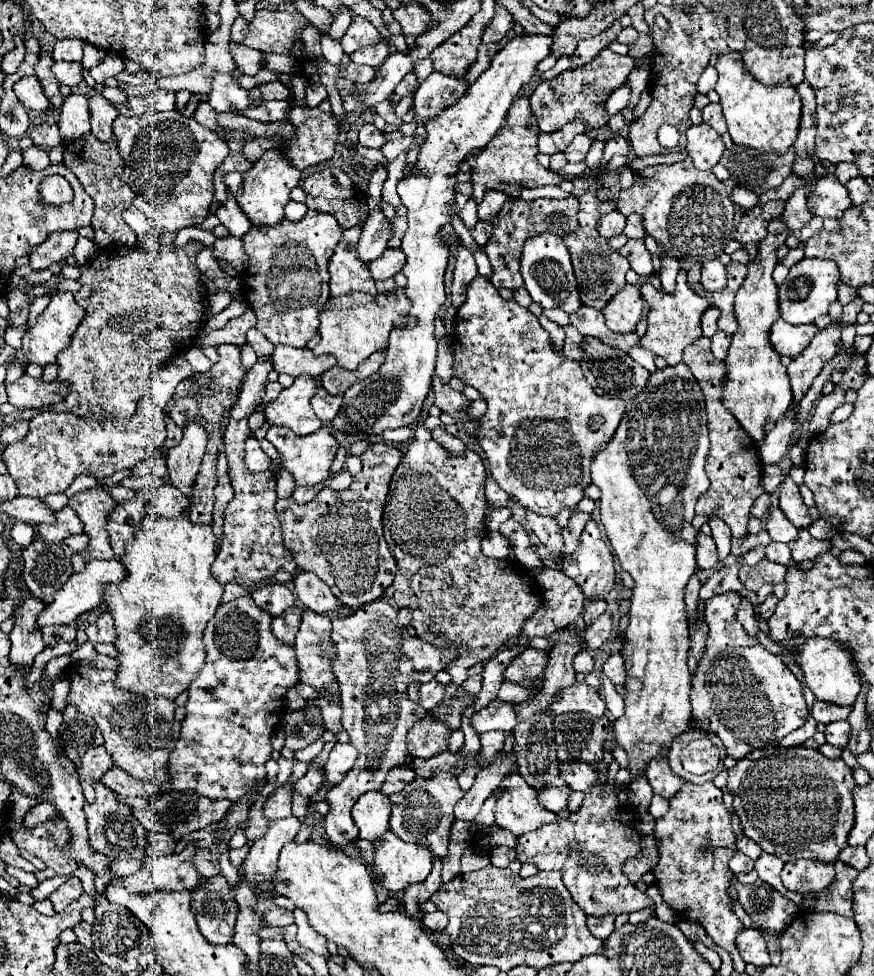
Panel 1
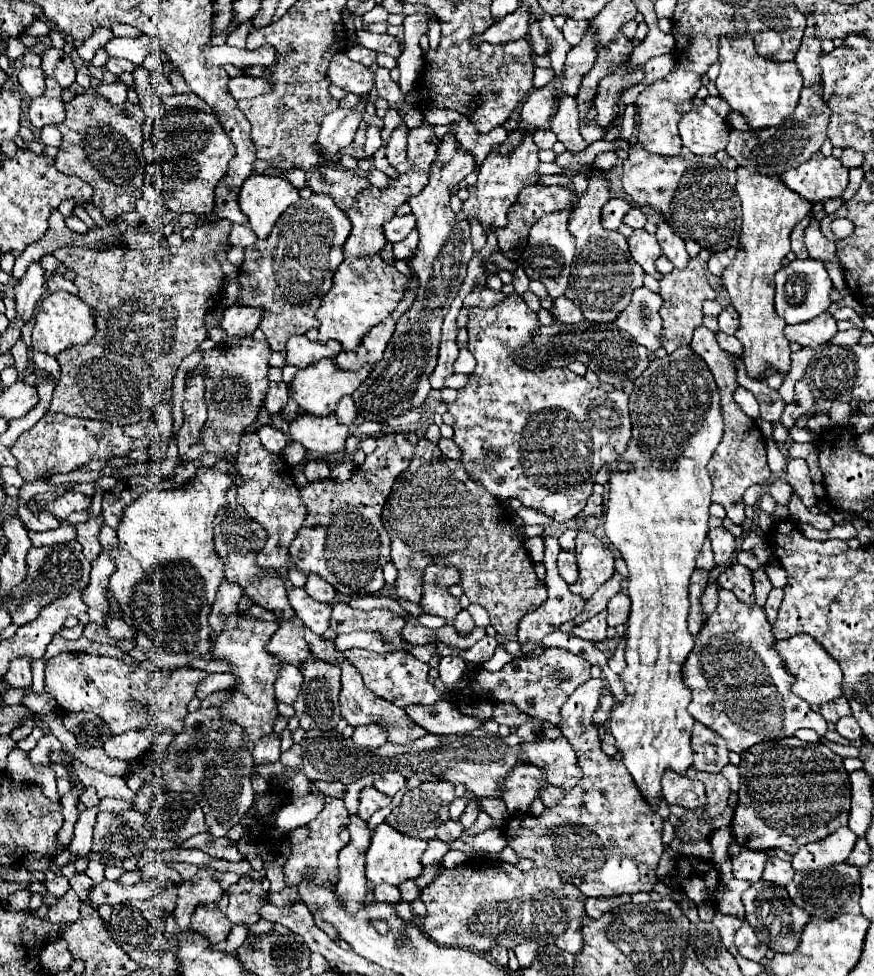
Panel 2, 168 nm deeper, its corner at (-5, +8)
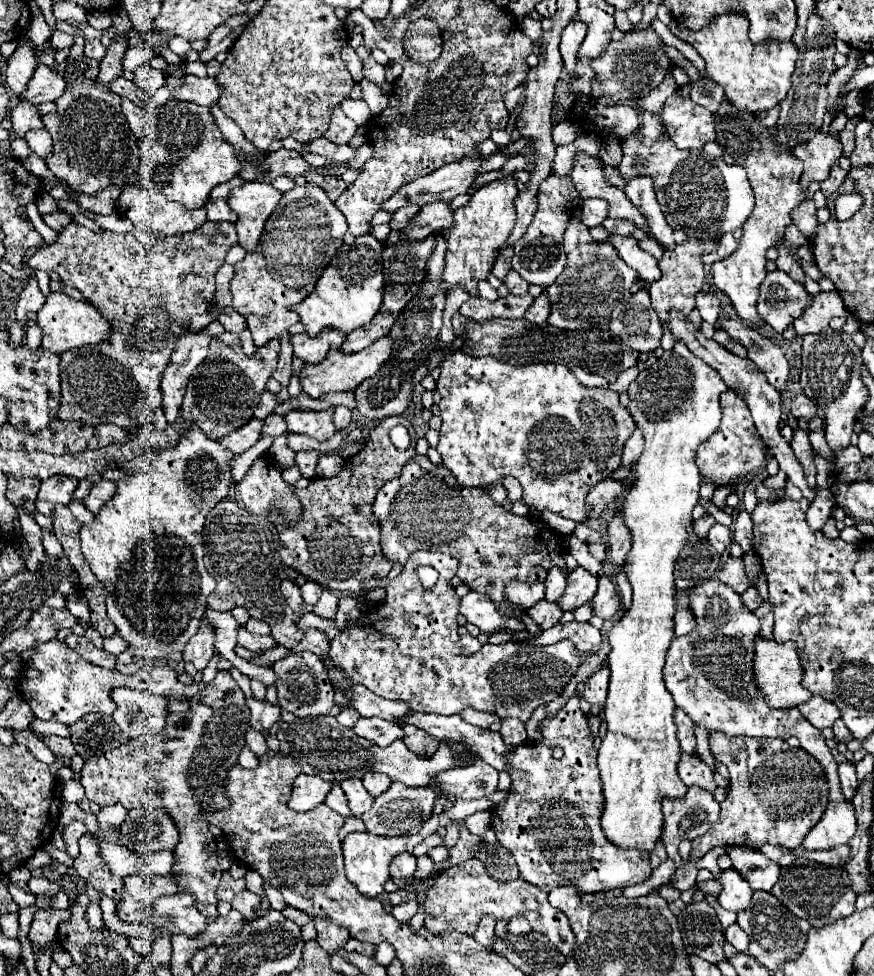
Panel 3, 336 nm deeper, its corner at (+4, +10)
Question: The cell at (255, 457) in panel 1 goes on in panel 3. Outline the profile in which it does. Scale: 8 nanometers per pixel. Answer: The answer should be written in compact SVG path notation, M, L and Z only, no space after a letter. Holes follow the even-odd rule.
M270 414L266 420L264 420L264 426L262 426L262 436L280 436L288 432L288 426L286 426L286 420L284 416L278 416L278 414Z

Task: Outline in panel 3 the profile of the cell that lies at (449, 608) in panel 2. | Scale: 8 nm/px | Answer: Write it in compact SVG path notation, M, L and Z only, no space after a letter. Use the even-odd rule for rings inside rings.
M428 550L414 552L408 558L404 572L388 582L386 598L378 604L378 608L362 612L356 624L346 626L334 636L334 640L330 642L330 658L354 684L364 684L376 696L382 696L386 700L406 702L416 712L450 716L458 714L464 708L474 708L480 712L492 712L498 718L516 716L526 722L538 706L556 698L572 680L574 672L580 666L580 652L570 640L562 640L550 646L532 646L520 642L506 642L498 646L484 644L480 652L470 656L462 656L460 644L446 646L444 642L444 646L434 646L434 628L458 628L456 616L450 616L450 612L458 612L460 600L452 586L456 568L458 560L448 554ZM418 566L432 566L438 572L438 582L432 588L424 588L418 580Z

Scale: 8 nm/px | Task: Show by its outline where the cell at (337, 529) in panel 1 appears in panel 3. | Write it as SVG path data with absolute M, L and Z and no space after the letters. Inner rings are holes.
M390 416L382 420L372 432L368 444L352 458L346 460L342 472L334 478L314 478L304 490L296 490L302 514L292 528L278 532L282 560L304 574L306 578L340 592L368 592L384 586L384 580L392 564L382 554L380 546L380 524L372 512L376 492L388 482L400 476L404 464L414 456L416 434L412 424L404 416ZM404 424L410 430L412 444L400 452L390 442L388 432L392 426ZM348 576L346 580L342 580Z

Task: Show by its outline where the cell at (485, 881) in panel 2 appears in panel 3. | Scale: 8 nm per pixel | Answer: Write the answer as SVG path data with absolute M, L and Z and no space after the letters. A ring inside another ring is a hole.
M466 860L460 866L454 866L446 872L442 872L432 888L426 894L426 920L424 920L424 928L432 934L440 934L446 930L458 930L464 934L474 934L476 926L480 922L480 918L484 914L492 914L494 918L506 918L510 920L514 914L524 914L532 926L532 930L548 936L556 948L568 956L574 948L574 934L570 928L568 918L564 916L564 912L560 912L558 908L552 908L548 898L548 894L542 892L540 888L534 888L532 884L524 882L522 878L514 880L514 882L496 882L488 870L484 868L482 862L478 860Z

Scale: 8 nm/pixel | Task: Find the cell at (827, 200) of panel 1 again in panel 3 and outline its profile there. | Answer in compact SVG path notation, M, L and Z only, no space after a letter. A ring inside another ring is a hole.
M818 132L806 144L796 146L794 156L806 162L806 172L800 178L802 188L806 188L812 182L822 182L828 178L830 166L842 156L842 144L838 136Z

